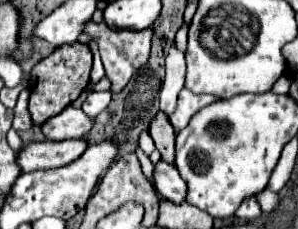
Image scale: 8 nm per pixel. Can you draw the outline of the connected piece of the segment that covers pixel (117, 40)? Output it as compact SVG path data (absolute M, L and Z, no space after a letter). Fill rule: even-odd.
M88 21L84 25L82 33L88 35L98 45L98 51L100 51L100 57L102 57L102 63L106 69L106 77L112 83L112 87L110 87L112 93L120 93L128 85L130 77L134 77L134 73L138 69L146 67L146 61L150 57L150 39L152 39L150 27L144 31L112 31L104 21L102 23Z

